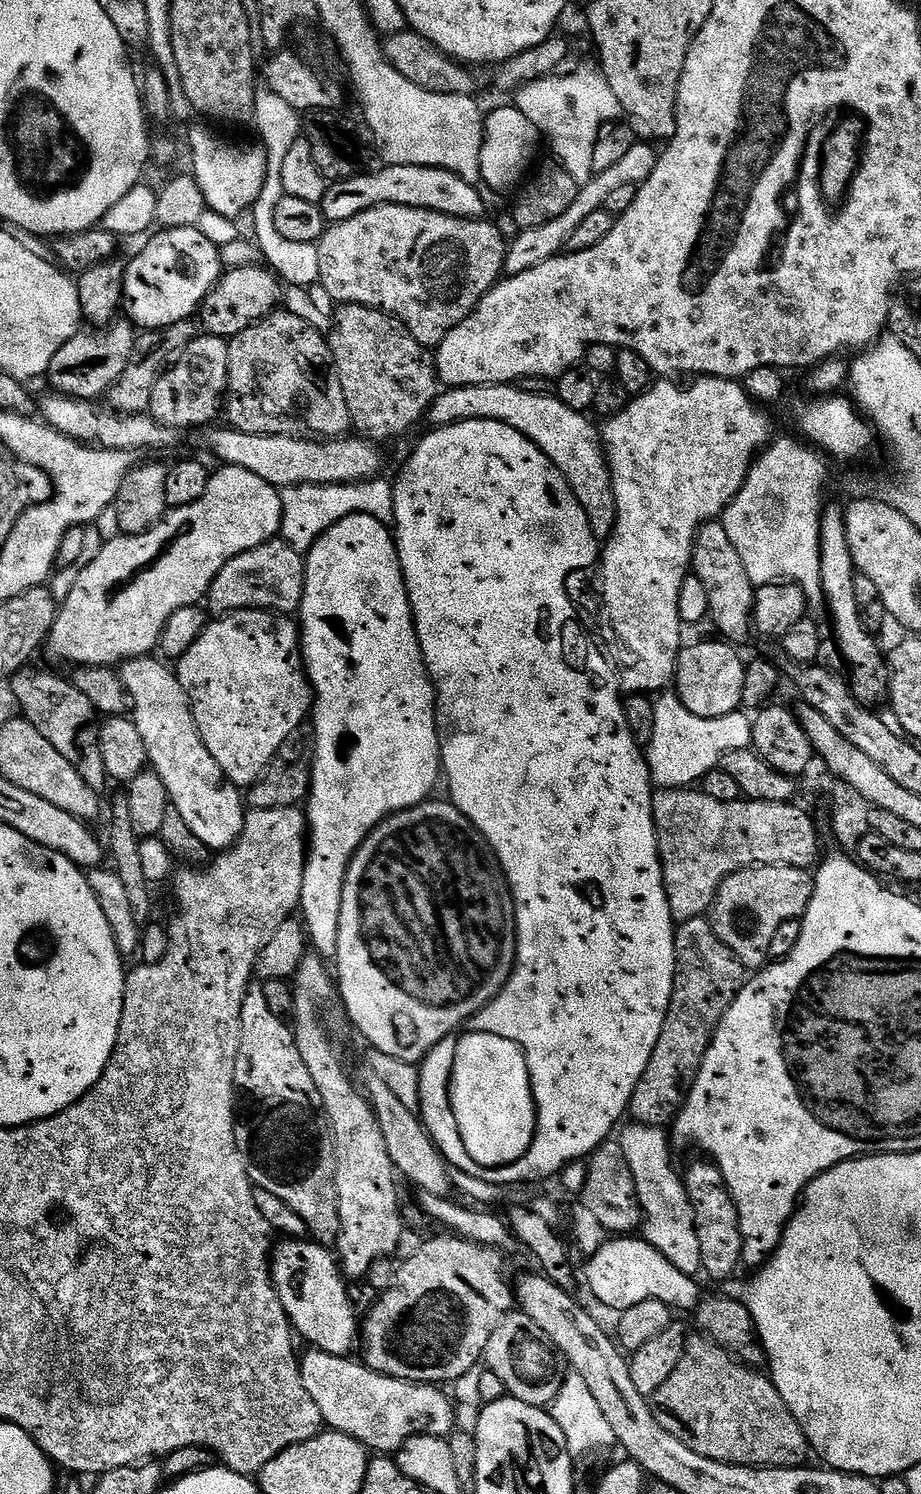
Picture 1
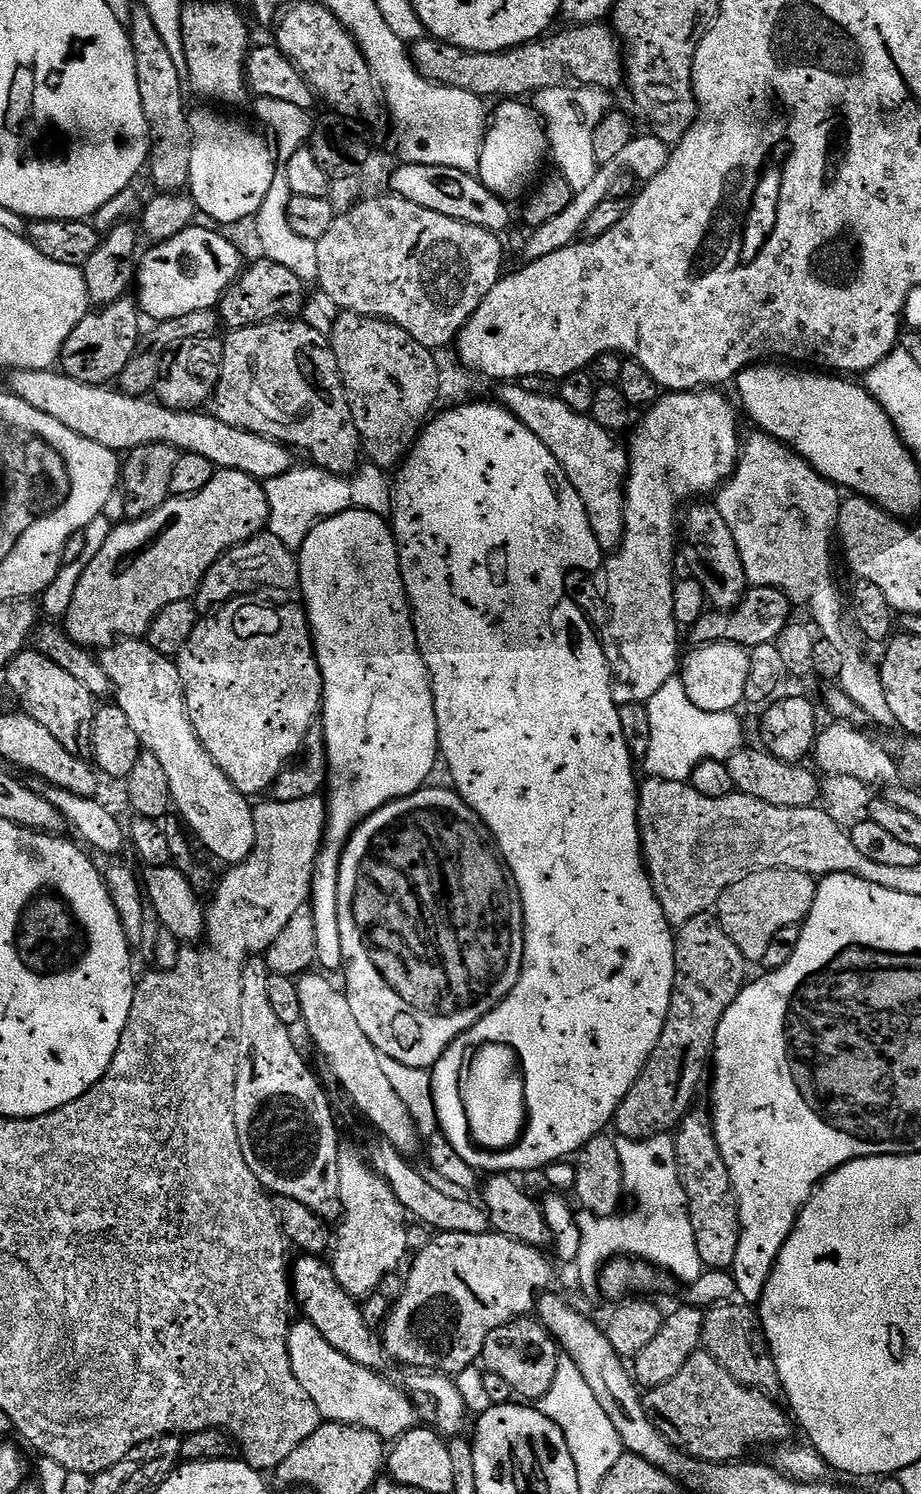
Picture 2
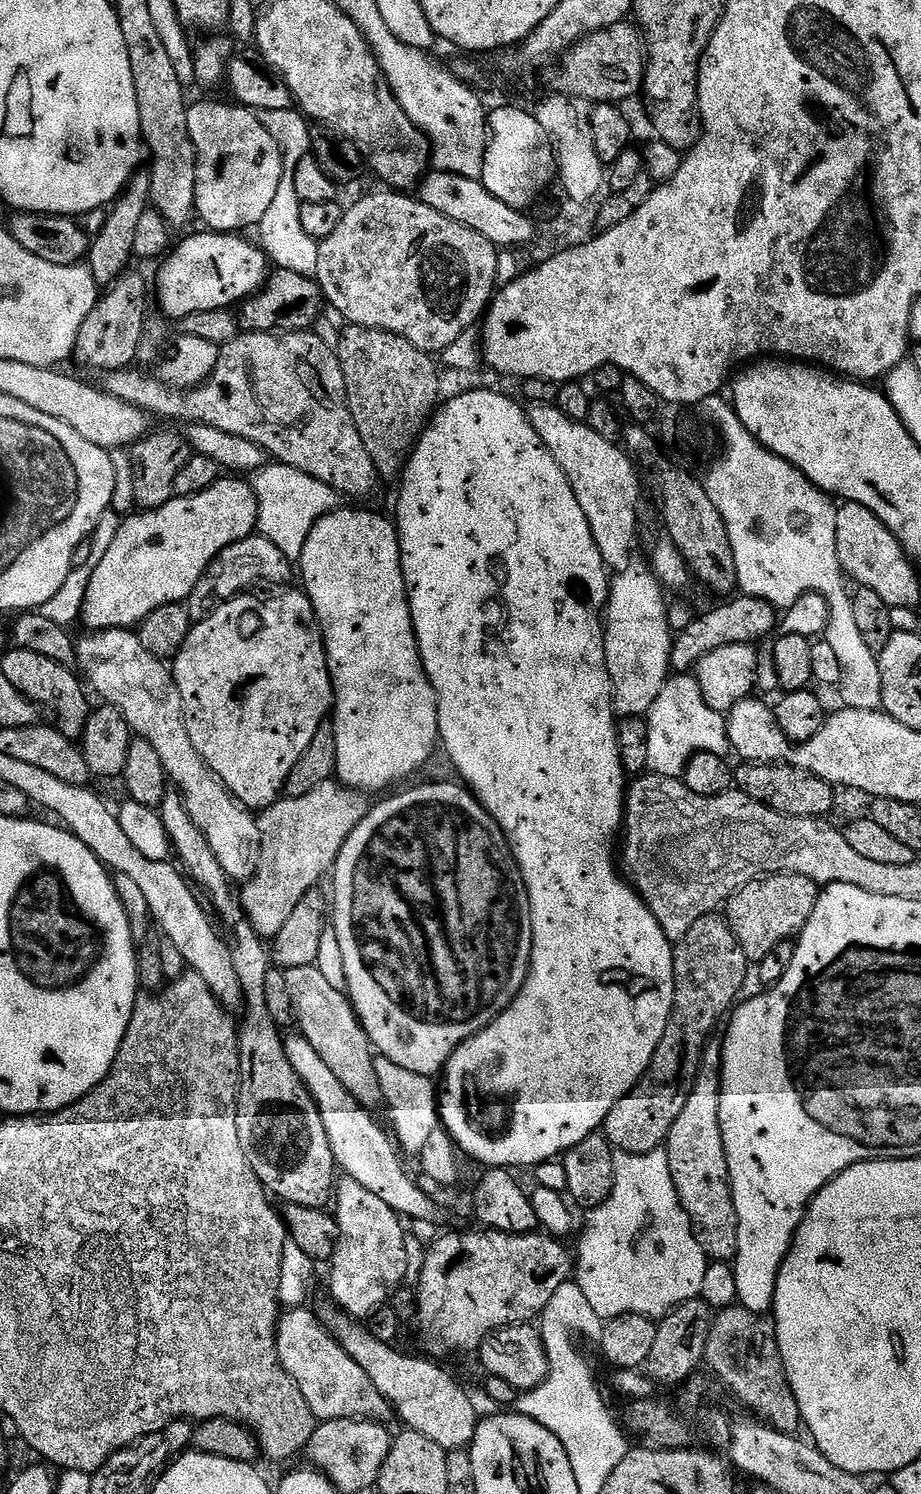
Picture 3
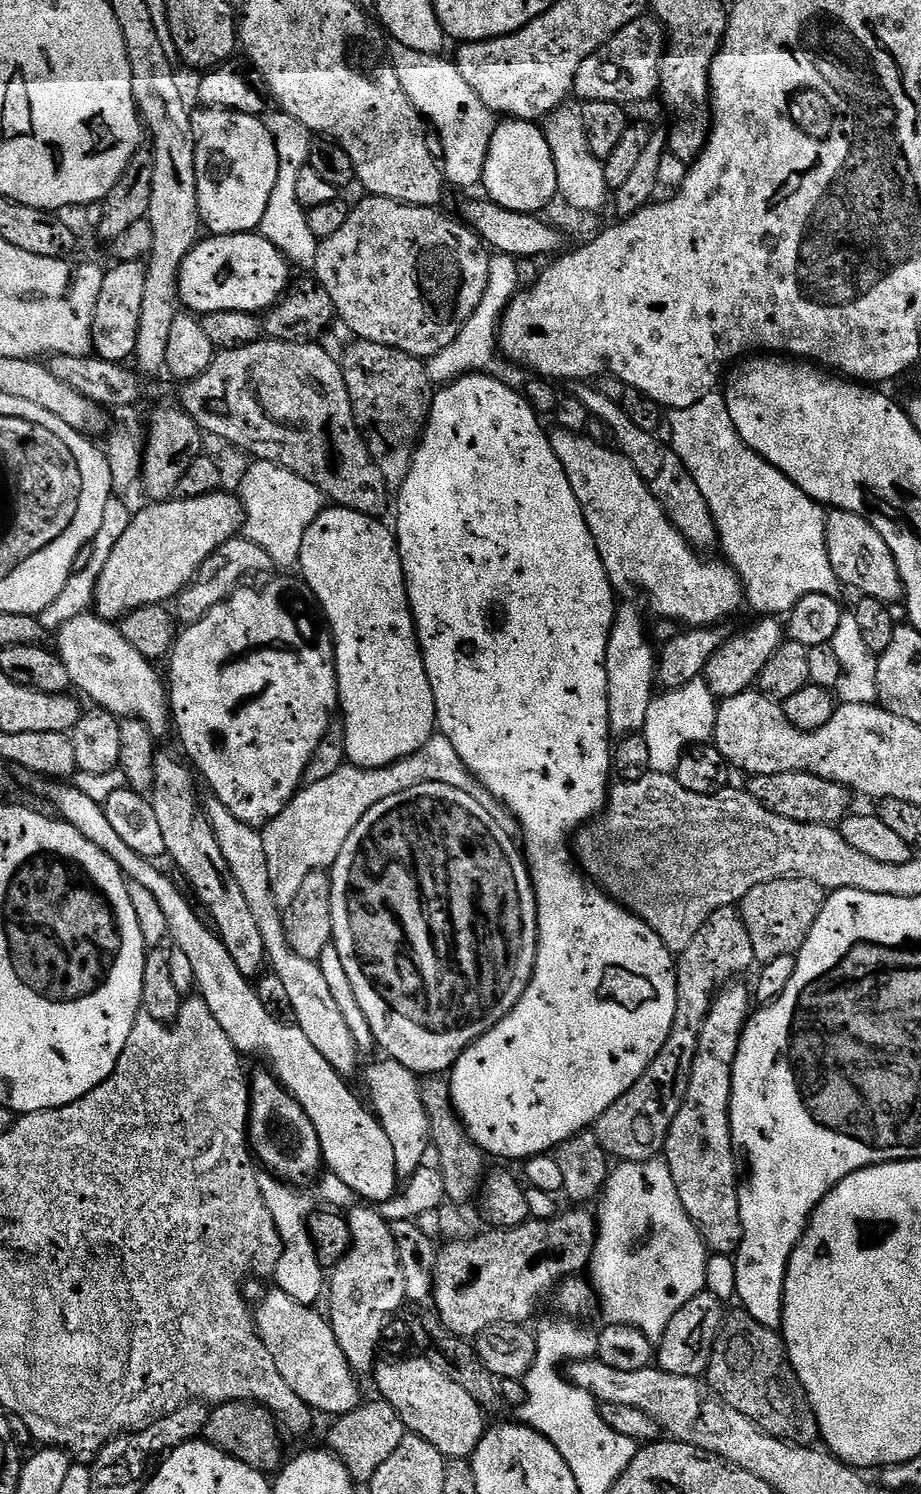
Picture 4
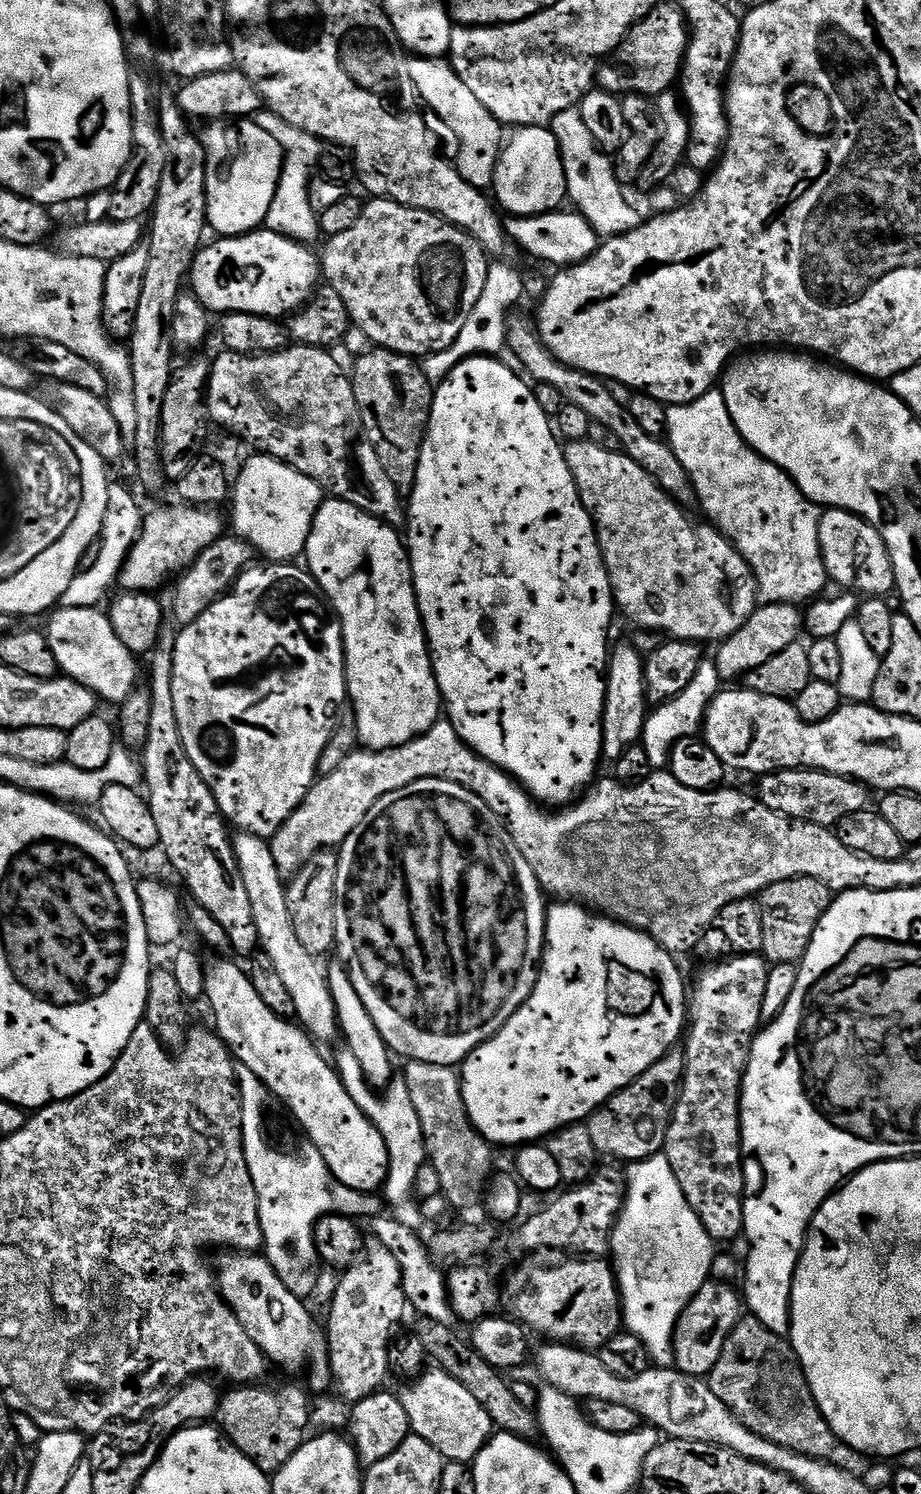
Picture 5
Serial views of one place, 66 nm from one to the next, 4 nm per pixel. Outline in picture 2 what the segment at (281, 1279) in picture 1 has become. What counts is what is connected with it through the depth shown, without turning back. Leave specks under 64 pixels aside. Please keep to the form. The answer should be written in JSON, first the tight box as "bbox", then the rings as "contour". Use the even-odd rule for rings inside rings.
{"bbox":[290,1254,386,1373],"contour":[[[307,1254],[299,1257],[301,1260],[291,1265],[290,1292],[294,1297],[294,1304],[301,1308],[303,1319],[308,1320],[318,1328],[318,1334],[334,1346],[346,1358],[358,1362],[362,1366],[371,1368],[373,1372],[383,1373],[386,1365],[386,1353],[383,1343],[375,1340],[373,1329],[366,1326],[366,1318],[358,1307],[357,1301],[342,1290],[338,1278],[334,1278],[331,1263],[325,1262],[319,1256]]]}

